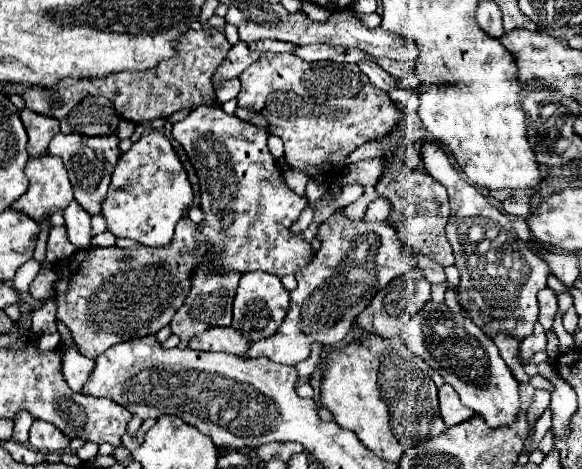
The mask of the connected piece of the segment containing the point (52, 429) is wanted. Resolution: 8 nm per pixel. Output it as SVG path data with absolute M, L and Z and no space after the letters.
M34 420L30 428L30 446L38 452L60 452L66 450L70 444L70 438L64 436L54 424Z

